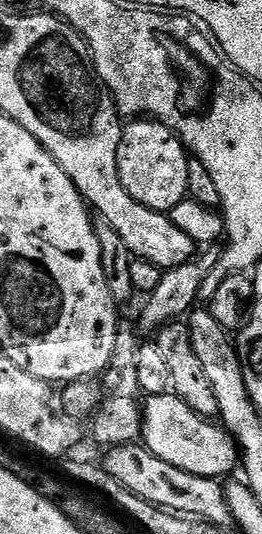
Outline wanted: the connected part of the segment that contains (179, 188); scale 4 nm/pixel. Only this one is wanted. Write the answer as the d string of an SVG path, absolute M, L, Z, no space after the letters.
M147 117L129 122L120 132L118 177L126 193L130 193L138 205L146 205L146 209L171 213L174 205L189 198L189 158L189 152L179 135Z

